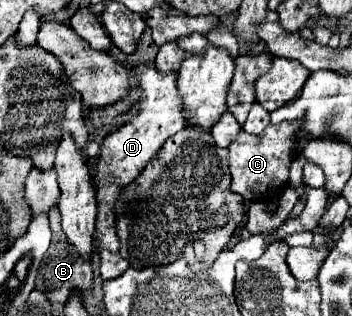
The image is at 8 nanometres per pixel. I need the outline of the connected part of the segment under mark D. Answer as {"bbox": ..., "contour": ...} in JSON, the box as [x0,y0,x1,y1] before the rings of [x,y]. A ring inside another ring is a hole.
{"bbox":[94,66,184,280],"contour":[[[140,66],[140,88],[142,88],[142,100],[140,100],[140,112],[130,118],[124,126],[120,126],[116,132],[104,138],[102,152],[98,158],[98,170],[94,176],[96,190],[98,190],[98,216],[96,216],[96,232],[94,232],[94,250],[100,254],[100,274],[102,280],[118,278],[126,272],[128,262],[120,258],[120,242],[116,236],[116,214],[114,204],[118,202],[118,196],[122,188],[126,188],[132,180],[138,178],[138,174],[146,168],[146,164],[158,154],[158,148],[164,146],[166,138],[180,132],[184,126],[182,120],[182,96],[176,88],[176,74],[170,72],[162,76],[152,66]]]}

